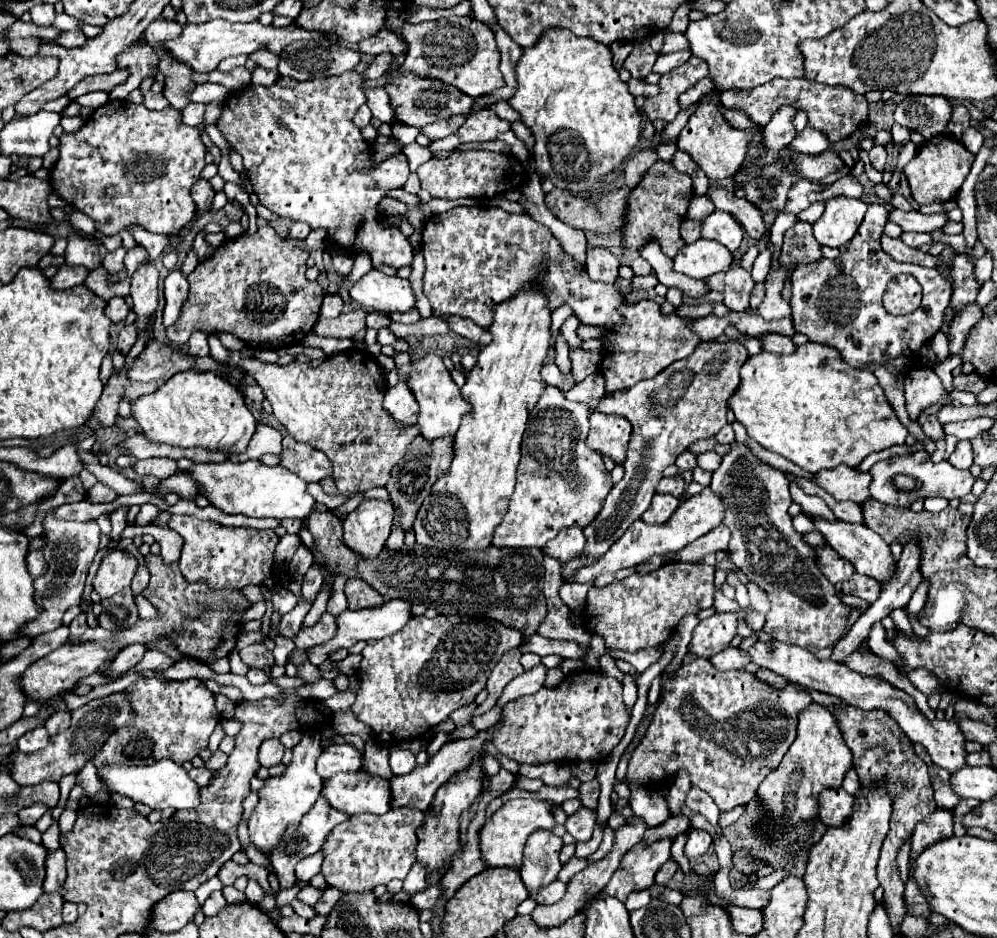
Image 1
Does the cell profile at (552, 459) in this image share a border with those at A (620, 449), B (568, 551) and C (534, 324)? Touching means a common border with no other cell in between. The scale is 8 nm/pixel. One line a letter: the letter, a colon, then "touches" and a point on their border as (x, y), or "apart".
A: touches (587, 435)
B: touches (559, 531)
C: touches (518, 463)

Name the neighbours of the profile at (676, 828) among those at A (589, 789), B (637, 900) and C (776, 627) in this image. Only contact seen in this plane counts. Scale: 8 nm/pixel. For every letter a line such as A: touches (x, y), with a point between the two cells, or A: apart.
A: apart
B: apart
C: apart

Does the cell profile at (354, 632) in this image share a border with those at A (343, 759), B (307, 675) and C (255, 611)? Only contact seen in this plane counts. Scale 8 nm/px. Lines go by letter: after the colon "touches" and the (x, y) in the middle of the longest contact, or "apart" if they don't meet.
A: apart
B: touches (313, 661)
C: apart

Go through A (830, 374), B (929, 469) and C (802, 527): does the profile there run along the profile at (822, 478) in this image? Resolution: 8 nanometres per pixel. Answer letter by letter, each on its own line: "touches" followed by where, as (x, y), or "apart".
A: touches (835, 467)
B: touches (869, 483)
C: apart

